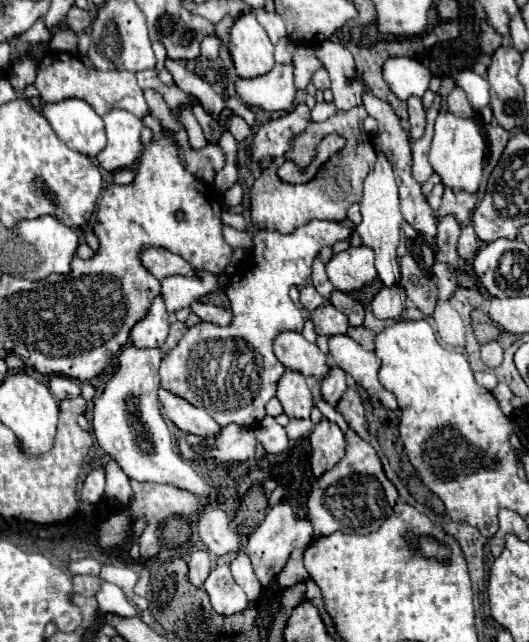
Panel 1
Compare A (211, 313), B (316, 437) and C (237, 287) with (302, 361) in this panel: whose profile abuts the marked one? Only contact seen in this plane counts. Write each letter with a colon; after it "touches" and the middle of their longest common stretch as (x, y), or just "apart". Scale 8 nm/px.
A: apart
B: apart
C: touches (273, 347)

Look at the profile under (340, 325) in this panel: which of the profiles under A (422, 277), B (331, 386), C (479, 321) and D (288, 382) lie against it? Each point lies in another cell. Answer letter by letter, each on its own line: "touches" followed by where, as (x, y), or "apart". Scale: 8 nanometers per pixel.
A: apart
B: apart
C: apart
D: apart

